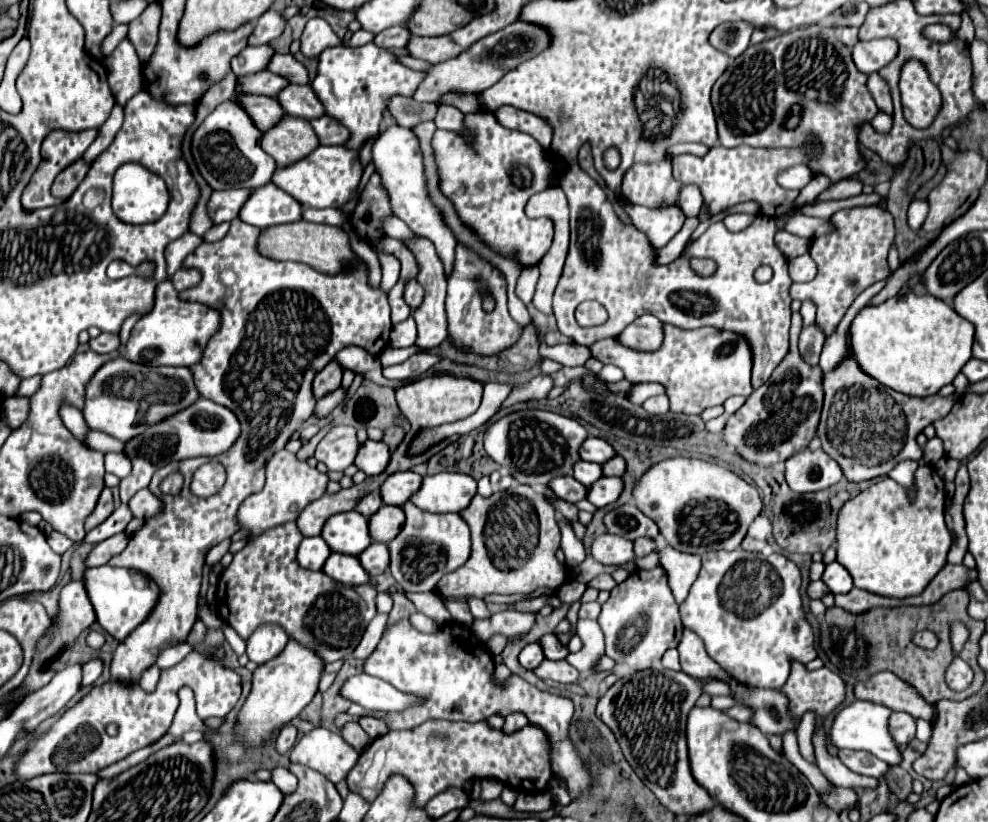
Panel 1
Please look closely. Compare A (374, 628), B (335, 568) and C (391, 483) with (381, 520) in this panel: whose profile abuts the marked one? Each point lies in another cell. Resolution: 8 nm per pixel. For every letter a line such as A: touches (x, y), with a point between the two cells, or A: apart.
A: apart
B: apart
C: touches (392, 504)

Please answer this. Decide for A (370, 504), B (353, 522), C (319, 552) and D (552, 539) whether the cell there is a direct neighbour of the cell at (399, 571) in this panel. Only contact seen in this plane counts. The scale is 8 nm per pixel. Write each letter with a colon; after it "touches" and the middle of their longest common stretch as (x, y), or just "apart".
A: apart
B: apart
C: apart
D: touches (470, 550)

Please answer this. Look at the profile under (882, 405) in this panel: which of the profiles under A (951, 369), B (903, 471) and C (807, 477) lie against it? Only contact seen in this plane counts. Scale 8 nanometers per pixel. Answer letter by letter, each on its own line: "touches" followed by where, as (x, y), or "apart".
A: touches (879, 380)
B: touches (900, 462)
C: touches (832, 458)

